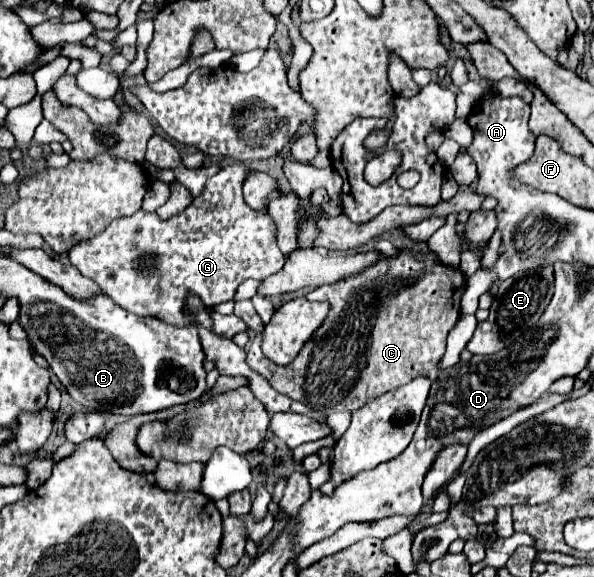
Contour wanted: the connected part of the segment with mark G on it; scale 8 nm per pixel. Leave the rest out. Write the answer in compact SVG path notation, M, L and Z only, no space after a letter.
M241 164L221 168L203 194L169 220L159 220L155 212L143 210L113 220L105 232L69 250L71 264L127 312L159 316L173 324L193 322L183 312L187 290L193 290L203 304L227 302L247 278L265 280L285 264L285 256L275 244L275 224L243 200L241 184L247 172L251 168Z

